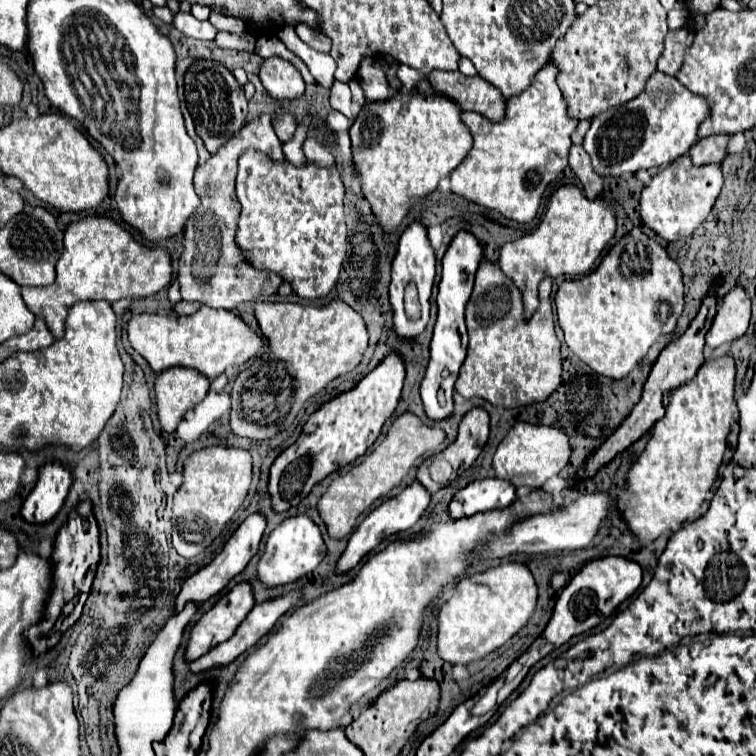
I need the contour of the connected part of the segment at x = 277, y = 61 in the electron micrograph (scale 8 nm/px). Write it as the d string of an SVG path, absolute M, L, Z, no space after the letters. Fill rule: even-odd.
M281 57L265 59L259 71L259 79L275 99L299 99L305 89L301 73Z

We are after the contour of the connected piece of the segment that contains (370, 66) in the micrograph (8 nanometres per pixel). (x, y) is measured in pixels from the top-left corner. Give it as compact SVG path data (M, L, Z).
M367 57L361 61L359 71L357 71L357 79L359 79L369 101L381 101L391 95L391 87L385 79L385 73L383 73L379 61L373 57Z

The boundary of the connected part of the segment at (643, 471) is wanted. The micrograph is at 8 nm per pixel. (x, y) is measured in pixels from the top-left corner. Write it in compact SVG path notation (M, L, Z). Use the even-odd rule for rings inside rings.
M721 355L721 357L709 357L697 371L697 375L677 387L671 393L667 413L663 419L659 419L651 429L651 439L645 445L645 451L639 455L637 463L631 467L627 475L625 487L619 491L619 503L617 507L623 513L623 519L631 527L631 531L639 537L641 545L649 545L653 539L657 539L663 531L679 527L687 521L699 519L705 511L701 511L703 503L709 505L713 491L719 485L720 467L727 449L727 435L731 427L733 413L737 409L735 403L735 359L733 355Z

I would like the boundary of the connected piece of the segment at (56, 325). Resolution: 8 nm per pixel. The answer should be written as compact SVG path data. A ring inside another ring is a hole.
M89 215L65 229L65 249L57 261L57 279L47 287L23 287L27 307L49 323L55 339L65 333L69 307L83 299L117 301L123 297L147 297L167 287L173 279L171 255L165 247L147 247L111 217Z

